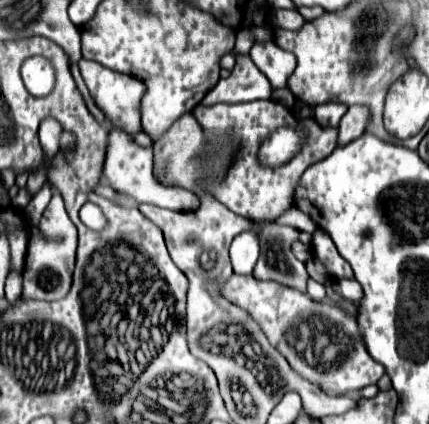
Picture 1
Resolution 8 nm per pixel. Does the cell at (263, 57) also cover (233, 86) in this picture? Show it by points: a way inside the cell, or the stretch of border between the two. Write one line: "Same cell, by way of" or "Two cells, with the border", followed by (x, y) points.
Two cells, with the border (250, 54), (256, 67), (259, 67), (260, 71), (263, 71), (264, 75), (268, 76), (274, 89)

